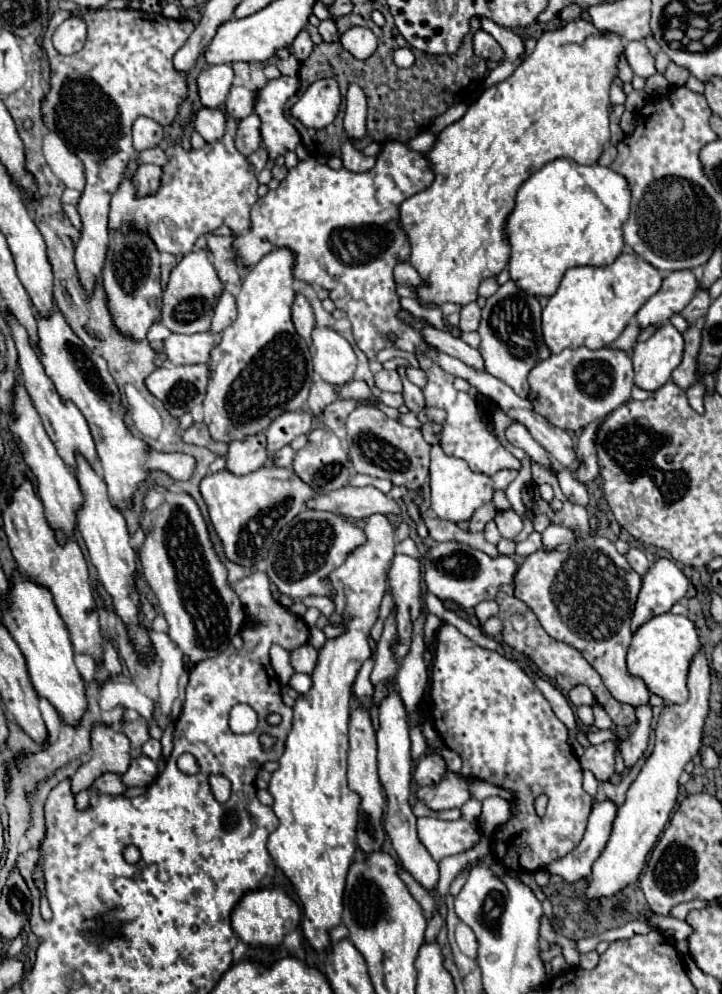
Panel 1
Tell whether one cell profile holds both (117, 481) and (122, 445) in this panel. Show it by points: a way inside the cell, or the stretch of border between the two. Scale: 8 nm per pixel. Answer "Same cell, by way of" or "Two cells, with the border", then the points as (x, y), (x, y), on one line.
Same cell, by way of (114, 460)

